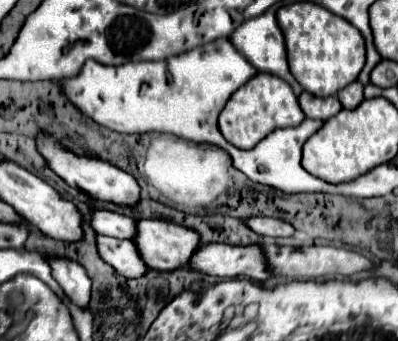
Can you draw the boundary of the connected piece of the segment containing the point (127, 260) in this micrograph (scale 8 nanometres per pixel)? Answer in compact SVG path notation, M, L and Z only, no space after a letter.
M96 235L96 247L102 261L106 261L124 277L140 277L140 273L148 271L148 267L136 253L136 245L132 245L132 241L128 239Z

